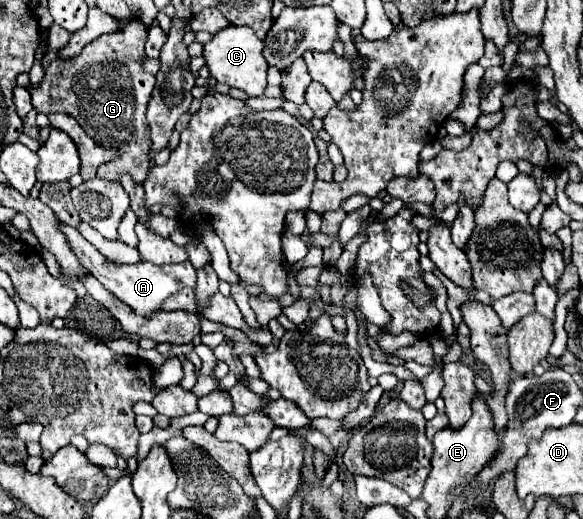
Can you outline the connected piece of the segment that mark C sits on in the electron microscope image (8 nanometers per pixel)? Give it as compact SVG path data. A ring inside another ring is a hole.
M230 25L220 33L216 33L208 45L204 45L204 59L210 69L210 75L216 77L218 83L226 83L230 87L242 89L248 95L258 97L258 95L264 95L264 89L268 85L266 81L268 63L264 61L262 49L264 49L264 43L252 33L252 29Z

